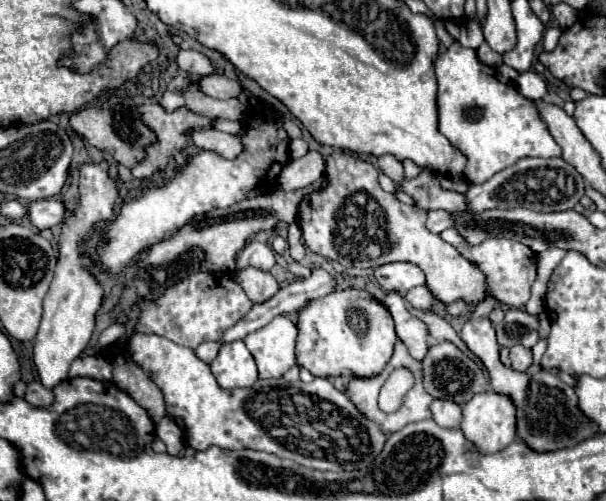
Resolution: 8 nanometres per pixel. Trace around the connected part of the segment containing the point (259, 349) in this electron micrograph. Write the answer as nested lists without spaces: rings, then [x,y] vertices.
[[[285,315],[245,337],[245,345],[257,361],[261,379],[279,379],[295,365],[297,327]]]

